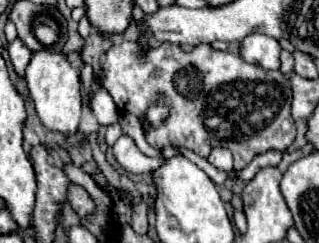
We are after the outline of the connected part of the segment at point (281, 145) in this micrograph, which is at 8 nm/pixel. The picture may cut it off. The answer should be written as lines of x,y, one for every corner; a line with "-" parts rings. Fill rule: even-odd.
122,41
120,45
112,45
104,55
102,73
102,85
112,95
116,107
136,117
142,117
146,109
156,101
158,93
164,93
170,105
170,117
162,127
150,129
146,133
148,143
160,149
170,145
186,147
200,157
208,157
212,147
226,147
234,155
234,169
240,171
260,153
266,153
270,149
286,151
296,137
296,125
290,115
290,81
280,71
264,71
262,67
244,63
244,59
232,51
216,51
210,45
202,43
194,51
184,53
174,43
162,43
160,47
150,49
146,57
140,57
140,47
134,41

